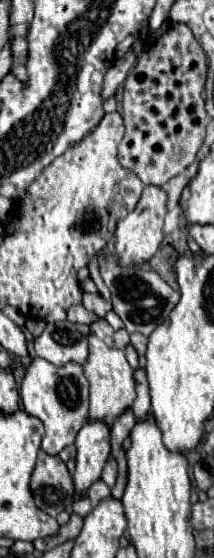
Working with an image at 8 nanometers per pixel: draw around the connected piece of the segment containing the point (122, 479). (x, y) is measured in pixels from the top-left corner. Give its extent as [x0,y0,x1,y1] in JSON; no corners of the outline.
[112,407,135,499]

